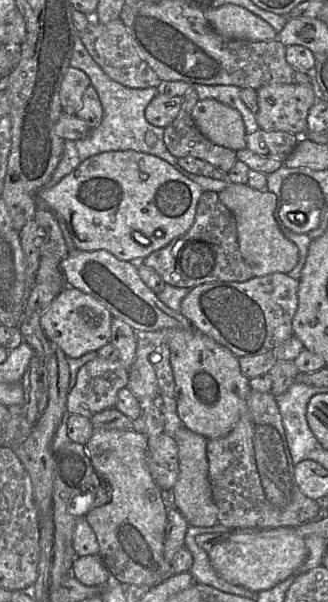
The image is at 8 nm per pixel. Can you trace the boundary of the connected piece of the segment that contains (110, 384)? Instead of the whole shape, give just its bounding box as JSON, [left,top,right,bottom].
[67,357,129,419]

